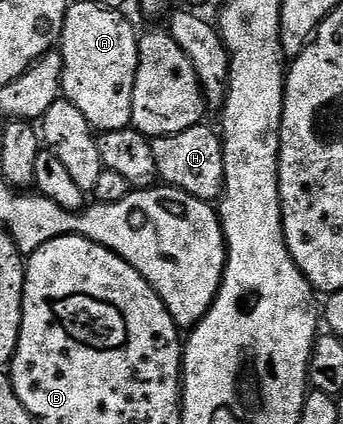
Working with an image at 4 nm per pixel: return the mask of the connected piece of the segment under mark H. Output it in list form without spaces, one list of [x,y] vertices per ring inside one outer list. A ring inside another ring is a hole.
[[[192,126],[166,138],[154,138],[152,143],[160,181],[166,186],[174,186],[199,200],[213,204],[220,199],[221,191],[225,188],[225,173],[218,131],[208,130],[207,126]]]

